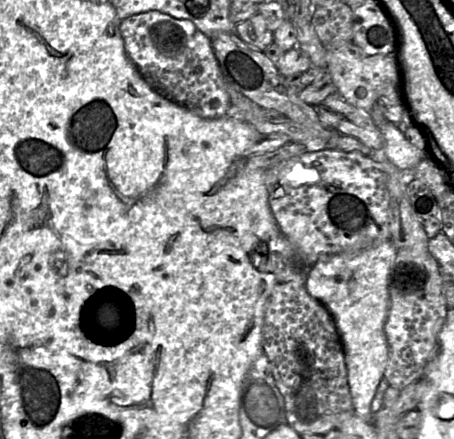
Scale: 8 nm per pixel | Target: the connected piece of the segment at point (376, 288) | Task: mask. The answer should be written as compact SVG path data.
M392 240L356 252L321 256L309 269L307 292L330 312L340 336L355 412L371 422L371 402L384 377L388 343L384 331L389 299L389 279L397 251Z

